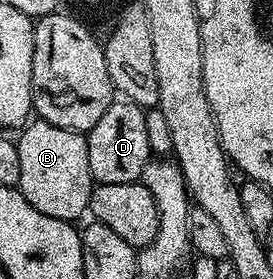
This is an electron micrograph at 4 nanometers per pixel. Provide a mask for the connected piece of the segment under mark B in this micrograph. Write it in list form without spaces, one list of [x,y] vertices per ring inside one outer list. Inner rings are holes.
[[[34,119],[17,134],[16,140],[20,151],[20,183],[16,187],[24,199],[28,199],[36,211],[52,219],[77,222],[77,217],[87,212],[89,196],[96,184],[88,167],[86,137],[71,129]]]

